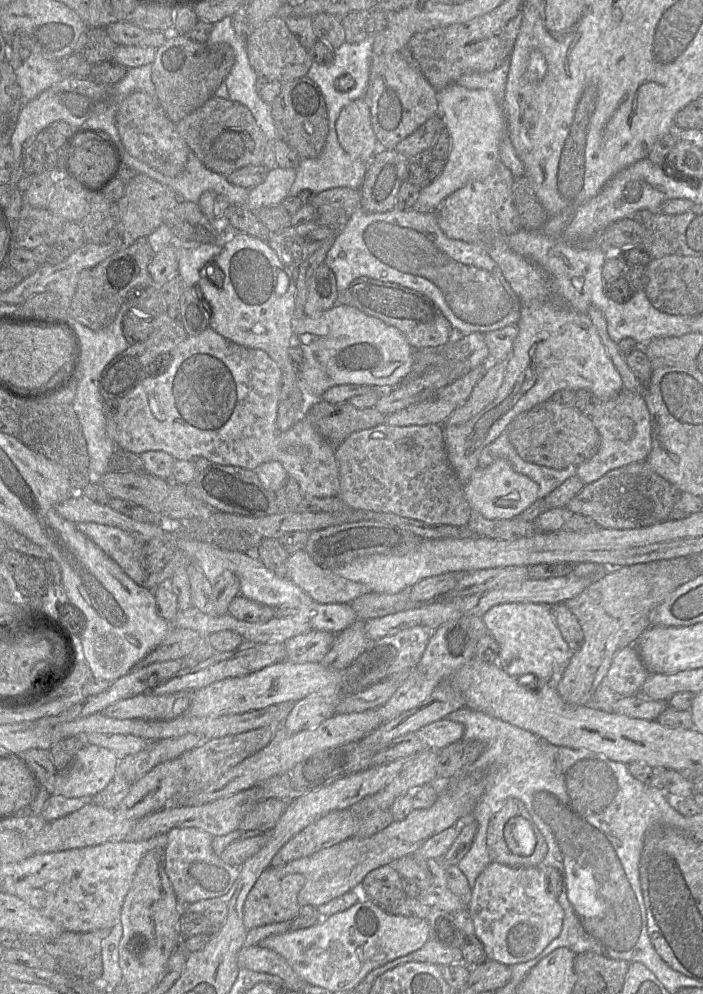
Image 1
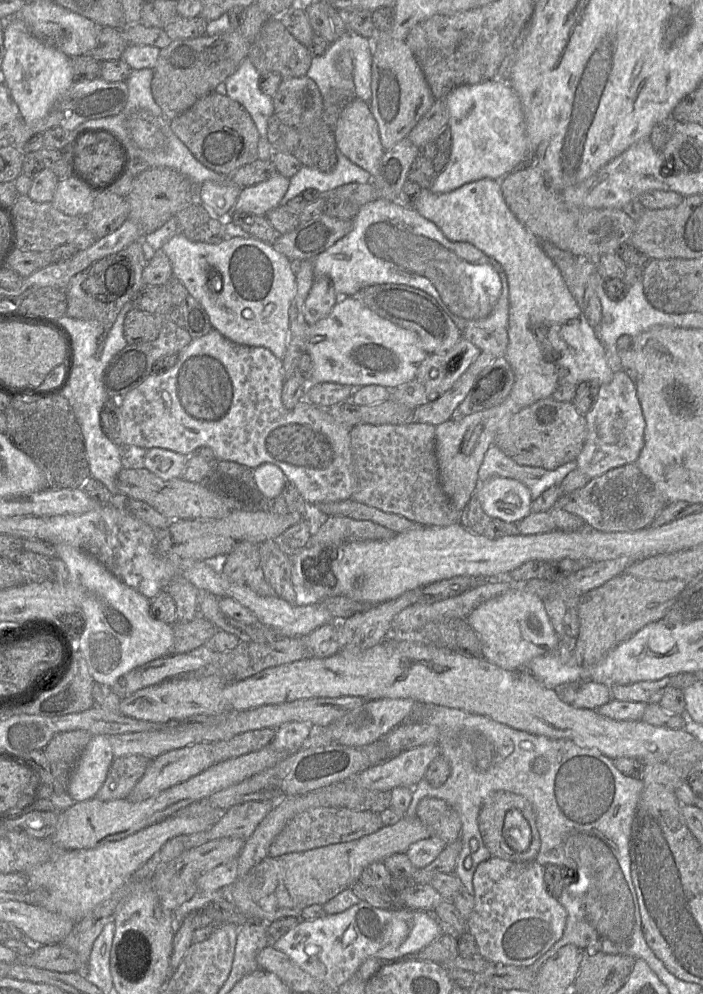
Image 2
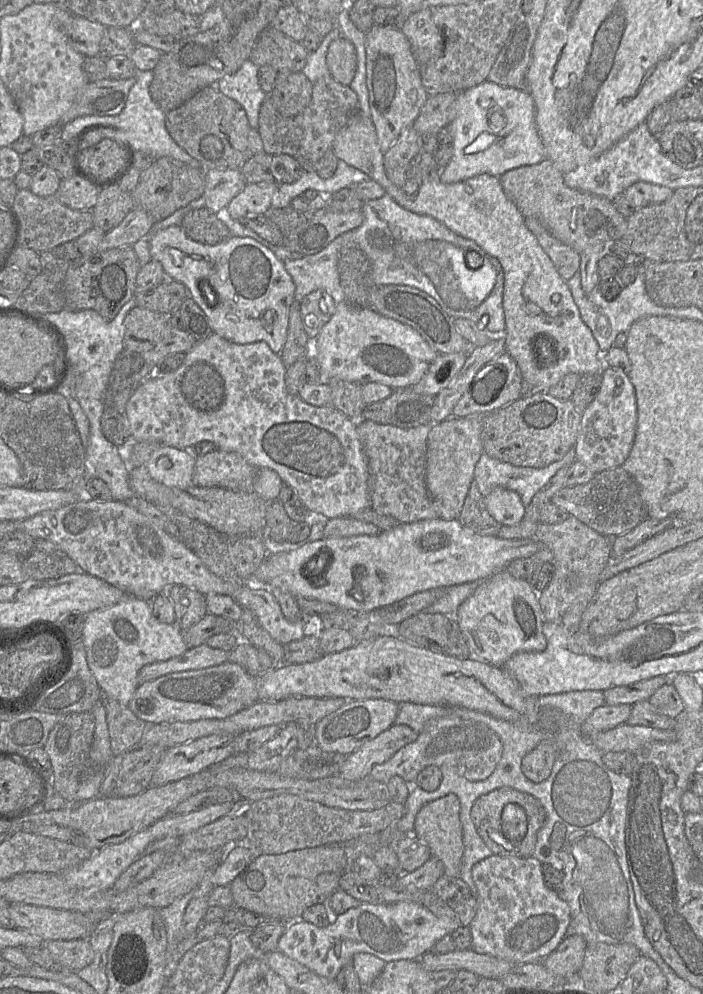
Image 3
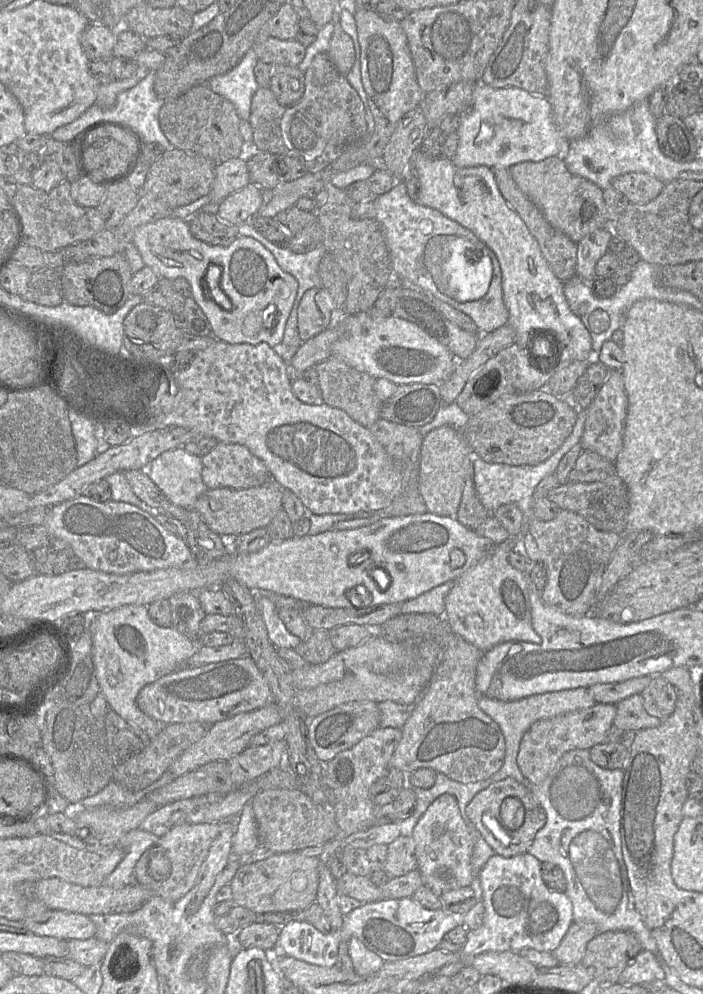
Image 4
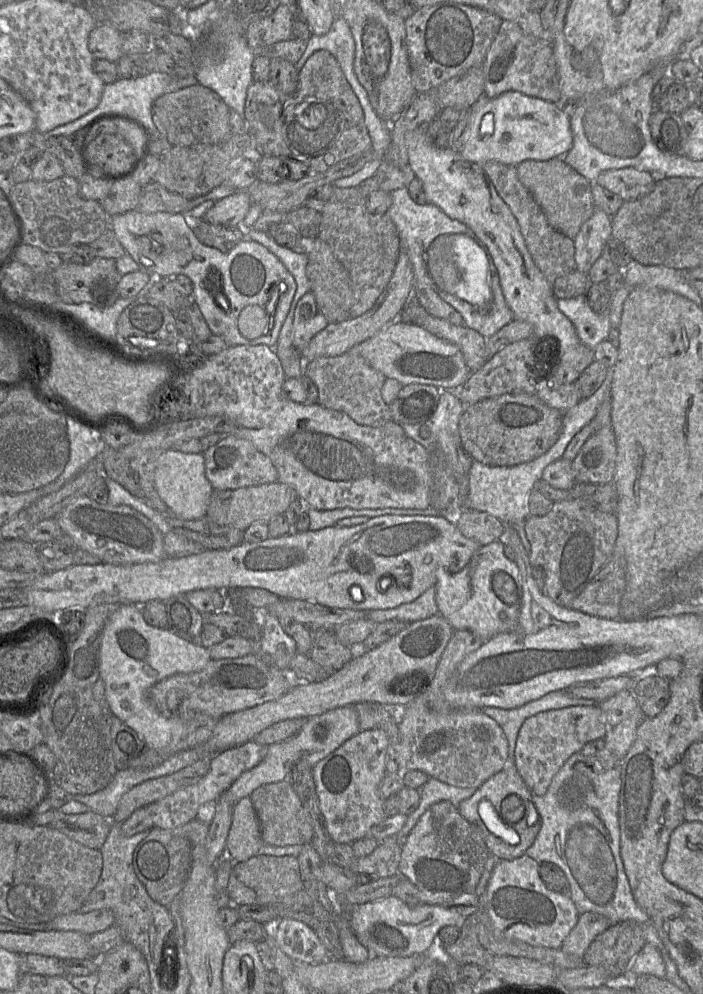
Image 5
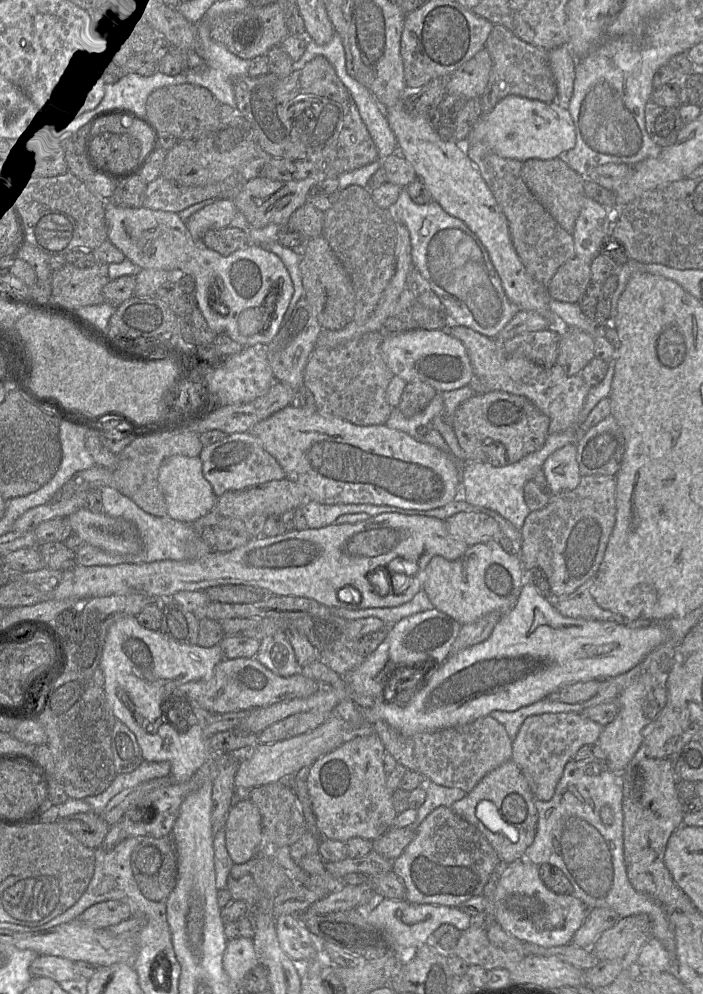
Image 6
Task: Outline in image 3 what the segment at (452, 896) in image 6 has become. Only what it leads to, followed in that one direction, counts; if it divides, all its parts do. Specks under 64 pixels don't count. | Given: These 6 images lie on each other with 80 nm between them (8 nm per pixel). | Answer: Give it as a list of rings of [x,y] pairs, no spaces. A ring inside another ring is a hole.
[[[448,794],[423,805],[416,815],[413,835],[430,848],[432,857],[442,861],[444,865],[443,876],[459,877],[464,846],[460,821],[460,802],[456,795]]]

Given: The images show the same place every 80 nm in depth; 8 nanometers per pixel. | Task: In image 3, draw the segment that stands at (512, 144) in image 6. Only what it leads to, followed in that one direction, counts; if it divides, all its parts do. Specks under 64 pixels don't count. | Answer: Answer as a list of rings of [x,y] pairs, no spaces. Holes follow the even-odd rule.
[[[489,80],[457,94],[454,124],[453,157],[439,179],[456,183],[480,174],[500,177],[506,171],[541,162],[545,150],[535,122],[535,103],[522,89],[504,87]]]

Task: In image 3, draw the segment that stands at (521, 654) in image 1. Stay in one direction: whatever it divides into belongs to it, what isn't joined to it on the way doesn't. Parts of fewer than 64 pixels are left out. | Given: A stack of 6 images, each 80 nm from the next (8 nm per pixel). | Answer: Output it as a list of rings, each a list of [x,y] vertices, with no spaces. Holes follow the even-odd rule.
[[[506,569],[480,581],[454,617],[469,646],[469,658],[480,662],[502,667],[517,652],[540,652],[547,646],[538,592],[529,580],[515,578]]]

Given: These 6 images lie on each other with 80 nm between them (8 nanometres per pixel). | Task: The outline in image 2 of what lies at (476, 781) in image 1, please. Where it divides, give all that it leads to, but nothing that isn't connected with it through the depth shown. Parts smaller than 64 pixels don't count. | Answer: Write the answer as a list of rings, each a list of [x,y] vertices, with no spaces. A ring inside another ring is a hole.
[[[403,816],[397,823],[353,841],[328,845],[304,852],[267,856],[231,887],[232,902],[247,916],[264,923],[299,917],[304,908],[324,905],[360,880],[363,869],[396,853],[405,853],[414,842],[430,837],[428,827],[416,816]]]

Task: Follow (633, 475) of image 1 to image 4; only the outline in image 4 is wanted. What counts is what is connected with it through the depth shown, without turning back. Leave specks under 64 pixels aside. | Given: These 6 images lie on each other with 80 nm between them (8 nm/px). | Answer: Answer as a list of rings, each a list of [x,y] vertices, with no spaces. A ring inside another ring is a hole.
[[[615,473],[603,481],[592,483],[570,482],[551,489],[547,498],[561,510],[574,512],[596,529],[623,535],[629,512],[629,495],[623,480]]]

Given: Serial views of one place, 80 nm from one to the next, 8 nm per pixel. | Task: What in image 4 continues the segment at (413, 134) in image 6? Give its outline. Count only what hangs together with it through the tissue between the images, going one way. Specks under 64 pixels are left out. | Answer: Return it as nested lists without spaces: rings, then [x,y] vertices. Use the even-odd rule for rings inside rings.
[[[420,150],[414,153],[411,168],[412,173],[420,181],[420,195],[415,202],[438,210],[444,216],[470,230],[497,257],[502,274],[503,302],[509,313],[508,323],[515,330],[515,343],[530,351],[528,357],[530,363],[537,370],[547,374],[550,380],[556,370],[562,369],[574,361],[590,361],[593,358],[591,336],[583,322],[571,311],[564,295],[564,282],[555,276],[544,258],[537,240],[530,233],[521,217],[502,196],[492,169],[487,166],[457,167],[452,159],[429,158]],[[539,337],[548,337],[553,343],[554,352],[557,352],[556,361],[554,359],[550,365],[542,368],[538,366],[533,355],[537,343],[532,340]]]

